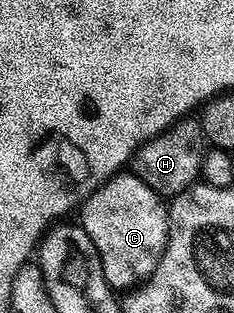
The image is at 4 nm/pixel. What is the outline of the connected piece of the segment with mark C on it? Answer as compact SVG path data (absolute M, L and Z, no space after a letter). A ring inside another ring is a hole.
M132 174L112 176L83 201L80 212L80 226L95 242L110 288L132 289L153 272L169 237L169 209L147 182Z

